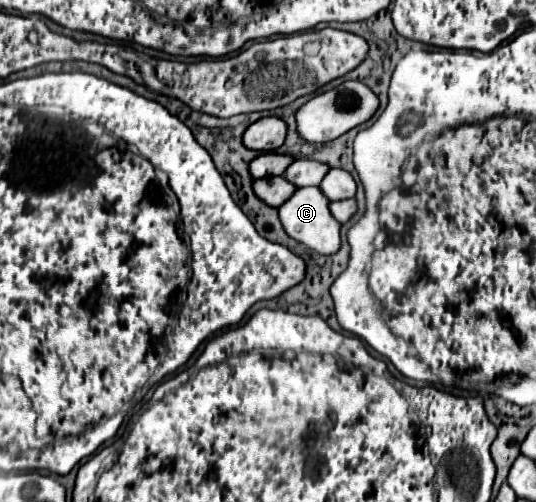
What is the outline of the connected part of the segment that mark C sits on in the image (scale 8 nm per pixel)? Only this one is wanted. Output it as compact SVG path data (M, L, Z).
M315 186L299 188L279 208L279 218L283 222L285 232L291 238L295 238L297 242L309 246L311 250L315 250L319 254L335 254L341 248L341 224L331 216L329 204L331 204L331 200L327 200L327 196L323 196L321 188L315 188Z

